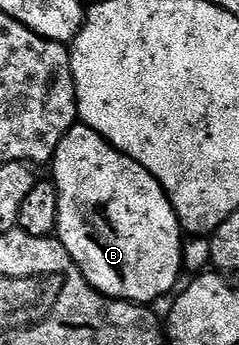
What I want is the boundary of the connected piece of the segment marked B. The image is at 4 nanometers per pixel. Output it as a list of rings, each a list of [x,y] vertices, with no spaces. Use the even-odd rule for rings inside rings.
[[[79,121],[74,124],[69,131],[62,137],[58,149],[52,154],[50,164],[50,179],[57,189],[57,223],[55,234],[60,240],[60,244],[70,253],[70,257],[78,265],[78,269],[86,277],[86,281],[101,295],[109,295],[111,299],[126,299],[129,303],[142,303],[145,305],[155,304],[155,299],[160,299],[163,295],[171,296],[177,290],[176,282],[180,279],[182,264],[184,261],[184,243],[180,218],[176,215],[172,203],[168,200],[168,194],[164,192],[164,187],[155,179],[149,171],[142,169],[138,161],[134,161],[129,155],[122,154],[117,147],[107,143],[94,129],[90,129]]]

